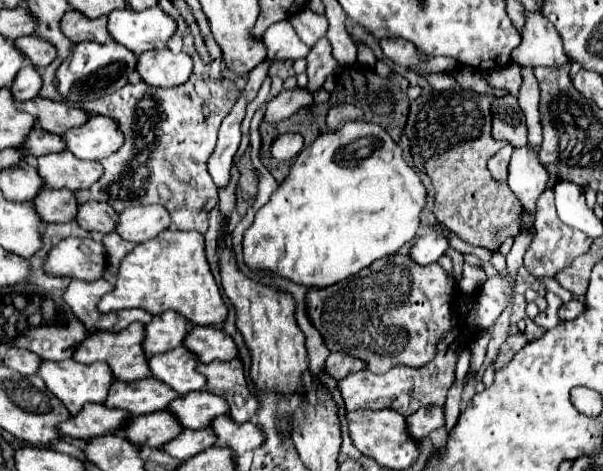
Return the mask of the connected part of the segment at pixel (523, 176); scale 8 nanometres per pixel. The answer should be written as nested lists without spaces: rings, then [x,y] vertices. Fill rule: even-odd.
[[[527,146],[515,148],[509,162],[509,188],[517,196],[523,206],[521,214],[521,230],[531,230],[535,222],[535,206],[539,194],[547,186],[549,174],[539,162],[539,151]],[[533,178],[533,184],[531,184]]]

